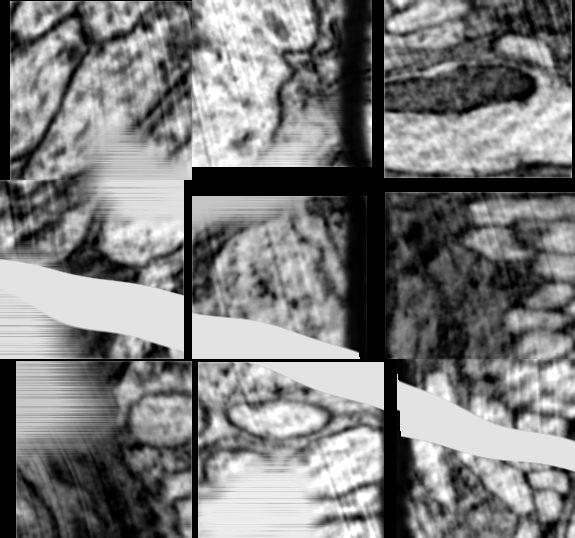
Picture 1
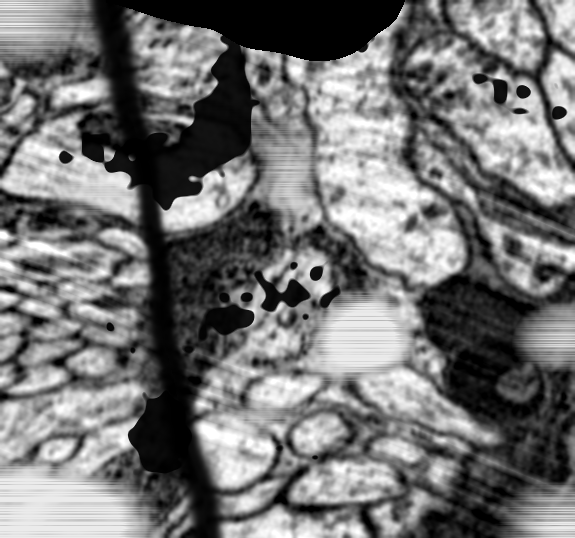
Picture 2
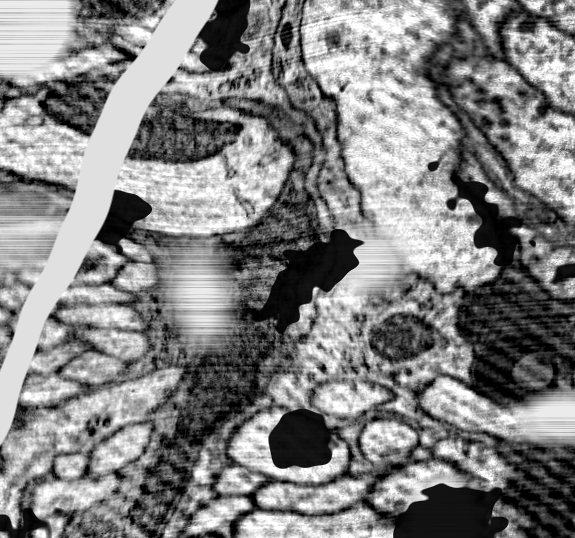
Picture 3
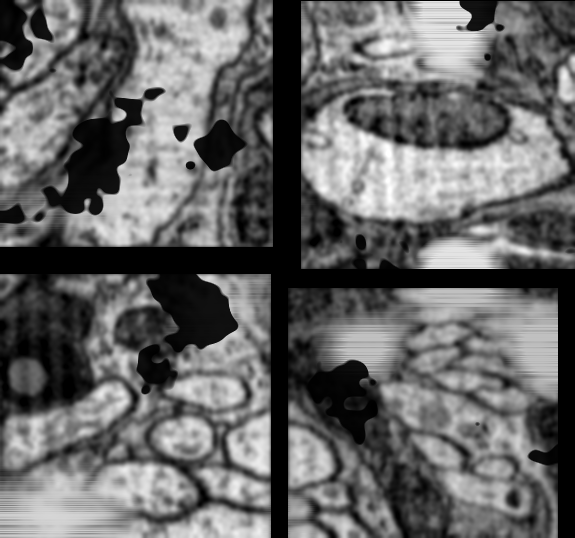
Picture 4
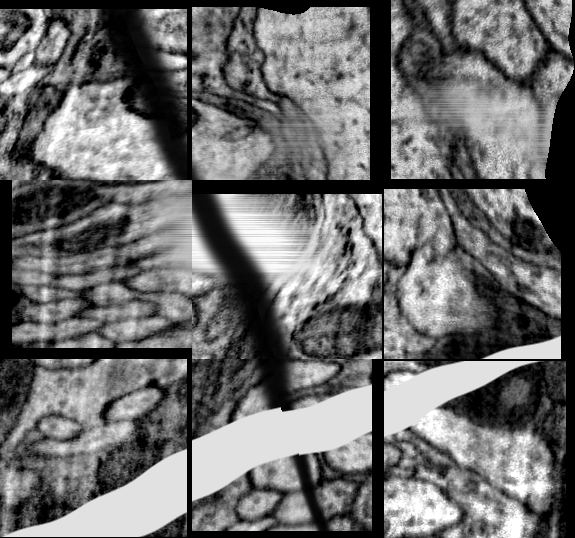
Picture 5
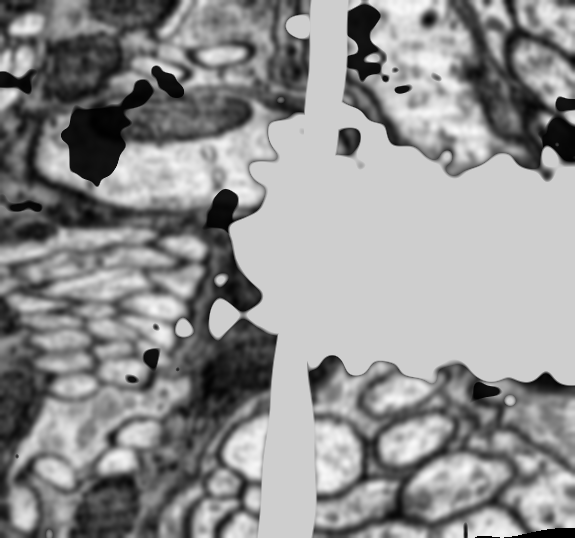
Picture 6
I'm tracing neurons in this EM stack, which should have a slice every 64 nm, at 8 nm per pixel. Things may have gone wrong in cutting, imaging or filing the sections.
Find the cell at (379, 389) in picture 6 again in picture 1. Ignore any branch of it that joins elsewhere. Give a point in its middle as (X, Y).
(289, 420)

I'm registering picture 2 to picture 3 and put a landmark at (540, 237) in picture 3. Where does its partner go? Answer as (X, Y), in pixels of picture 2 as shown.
(515, 232)

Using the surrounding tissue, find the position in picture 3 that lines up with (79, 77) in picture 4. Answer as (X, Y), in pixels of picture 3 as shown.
(516, 111)

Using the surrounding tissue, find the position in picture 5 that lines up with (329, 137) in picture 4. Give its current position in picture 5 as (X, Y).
(209, 137)

